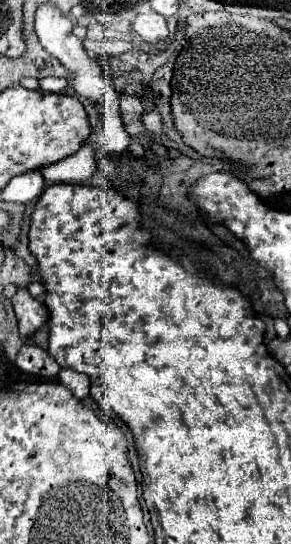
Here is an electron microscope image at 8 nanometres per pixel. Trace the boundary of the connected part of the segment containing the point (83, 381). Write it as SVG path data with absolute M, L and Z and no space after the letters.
M62 370L58 374L58 380L70 388L80 400L84 400L88 394L90 394L90 380L86 374L80 374L80 372L74 372L74 370Z

